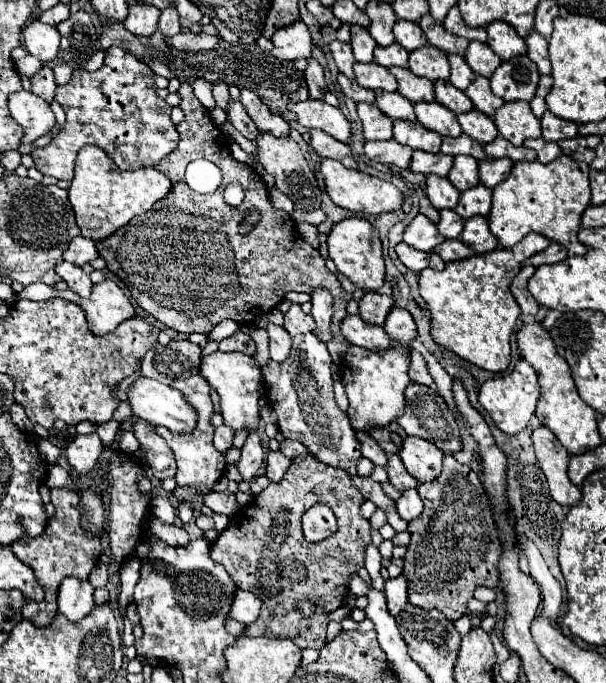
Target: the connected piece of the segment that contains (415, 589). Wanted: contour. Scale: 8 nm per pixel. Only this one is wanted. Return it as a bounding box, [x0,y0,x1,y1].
[403,454,501,620]

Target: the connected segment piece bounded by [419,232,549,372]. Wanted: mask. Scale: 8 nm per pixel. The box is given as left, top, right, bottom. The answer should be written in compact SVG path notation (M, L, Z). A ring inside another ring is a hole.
M531 232L513 248L475 254L461 262L449 262L443 272L425 268L419 274L419 290L431 310L433 340L441 348L487 372L505 372L511 362L511 332L521 314L509 286L519 274L523 260L545 250L545 246L549 246L549 240Z

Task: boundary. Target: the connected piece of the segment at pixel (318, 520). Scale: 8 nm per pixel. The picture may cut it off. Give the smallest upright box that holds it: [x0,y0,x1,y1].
[303,504,337,542]

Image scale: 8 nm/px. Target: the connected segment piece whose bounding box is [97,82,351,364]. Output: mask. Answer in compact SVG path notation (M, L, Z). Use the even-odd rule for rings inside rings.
M183 82L177 94L181 96L179 108L185 114L183 122L177 126L181 140L171 154L155 164L155 168L171 180L173 188L149 214L133 218L133 222L117 230L113 238L105 238L105 242L97 244L99 254L107 260L107 268L121 278L131 298L147 314L181 334L209 334L225 318L239 324L255 324L261 314L277 308L285 292L295 290L309 294L317 286L327 288L335 298L333 338L327 342L327 348L333 362L339 364L349 348L349 342L339 330L339 322L347 316L345 306L351 294L347 294L335 274L327 270L319 250L301 238L291 216L271 206L263 178L259 178L251 166L231 156L229 138L211 122L209 112L193 94L191 84ZM197 158L215 162L223 172L223 184L213 194L199 194L183 184L187 164ZM233 182L241 184L245 192L237 214L233 214L233 206L223 198L225 186ZM249 210L259 210L261 218L249 234L241 234L239 226Z

